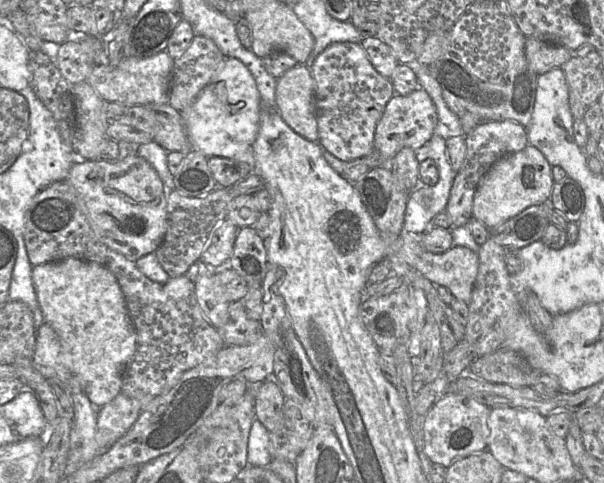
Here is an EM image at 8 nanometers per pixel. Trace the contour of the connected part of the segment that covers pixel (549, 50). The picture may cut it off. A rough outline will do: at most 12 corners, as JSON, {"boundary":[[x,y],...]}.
{"boundary":[[528,37],[525,55],[541,75],[561,68],[574,53],[562,45]]}

